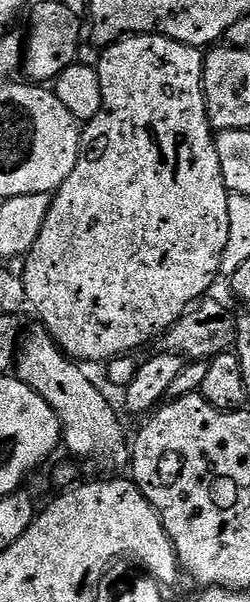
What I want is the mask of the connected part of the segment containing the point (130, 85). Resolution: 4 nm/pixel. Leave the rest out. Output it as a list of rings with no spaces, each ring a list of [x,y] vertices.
[[[132,35],[123,37],[116,43],[109,44],[102,51],[102,56],[98,62],[98,76],[100,77],[100,97],[102,104],[100,105],[100,113],[96,113],[96,117],[92,117],[85,124],[82,133],[82,152],[76,161],[76,169],[72,169],[72,173],[68,173],[68,181],[64,181],[64,185],[60,185],[57,191],[53,192],[50,208],[48,209],[48,217],[44,221],[44,225],[40,229],[40,235],[36,237],[36,245],[32,245],[30,254],[25,256],[24,263],[26,268],[21,268],[22,284],[26,290],[26,302],[29,310],[34,310],[38,314],[37,322],[46,328],[46,332],[51,335],[75,361],[86,361],[82,359],[102,359],[101,361],[109,361],[116,358],[118,355],[128,355],[137,352],[137,347],[142,347],[145,343],[150,343],[157,340],[159,337],[166,334],[166,331],[181,315],[190,308],[191,303],[195,303],[197,299],[203,298],[207,294],[206,291],[214,283],[214,278],[219,278],[222,269],[222,254],[224,253],[224,245],[228,245],[228,201],[230,200],[231,192],[226,190],[226,182],[224,181],[224,173],[220,169],[220,157],[218,156],[218,144],[216,142],[215,132],[210,125],[210,118],[206,112],[206,98],[204,97],[204,89],[202,88],[202,61],[204,55],[199,48],[189,47],[175,39],[169,39],[163,35]]]

